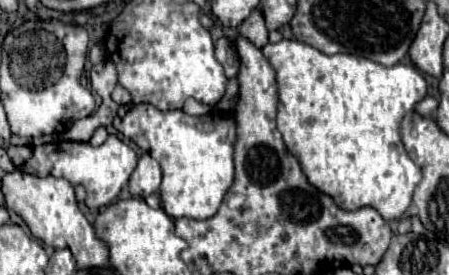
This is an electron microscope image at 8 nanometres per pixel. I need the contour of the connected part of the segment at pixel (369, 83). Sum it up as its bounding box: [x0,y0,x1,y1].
[262,39,427,221]

